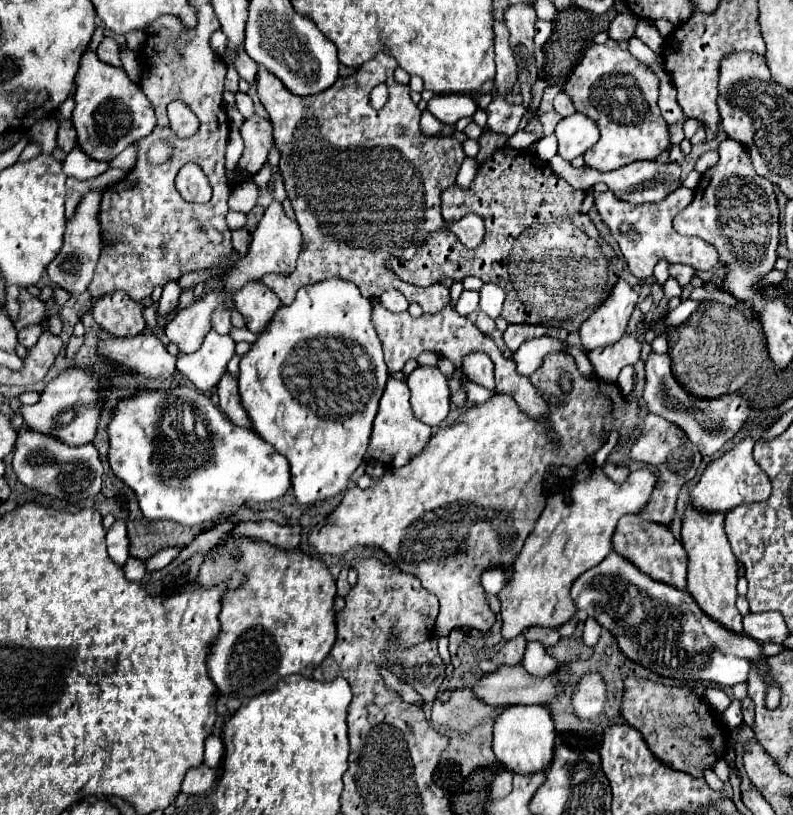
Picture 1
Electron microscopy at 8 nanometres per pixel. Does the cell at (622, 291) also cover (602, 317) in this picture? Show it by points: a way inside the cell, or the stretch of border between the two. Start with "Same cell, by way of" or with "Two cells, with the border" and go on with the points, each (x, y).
Same cell, by way of (616, 305)

